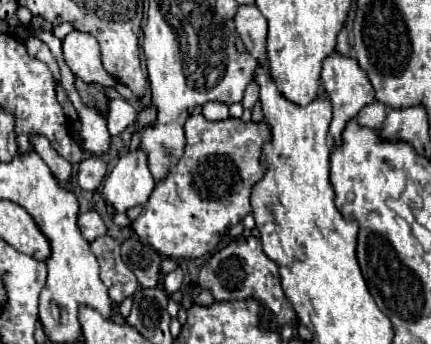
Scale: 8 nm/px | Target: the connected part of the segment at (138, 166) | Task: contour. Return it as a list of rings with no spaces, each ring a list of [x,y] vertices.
[[[134,150],[126,152],[108,174],[102,198],[114,208],[114,212],[126,212],[132,206],[144,204],[154,186],[156,182],[148,170],[146,154],[142,150]]]

